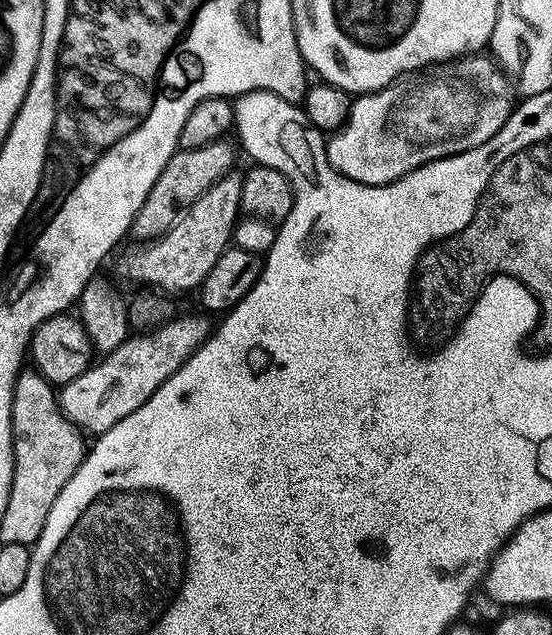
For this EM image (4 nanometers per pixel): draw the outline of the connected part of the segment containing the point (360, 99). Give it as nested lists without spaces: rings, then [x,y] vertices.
[[[467,55],[453,61],[431,65],[374,93],[355,96],[342,127],[324,146],[326,161],[343,177],[361,185],[391,185],[422,165],[463,153],[488,143],[504,127],[516,108],[516,89],[501,64],[490,55]]]

